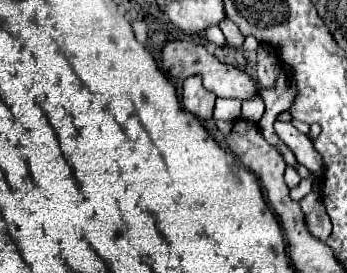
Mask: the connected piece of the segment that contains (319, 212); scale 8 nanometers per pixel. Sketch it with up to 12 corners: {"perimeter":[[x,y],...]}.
{"perimeter":[[319,193],[301,201],[311,235],[325,241],[331,221]]}

